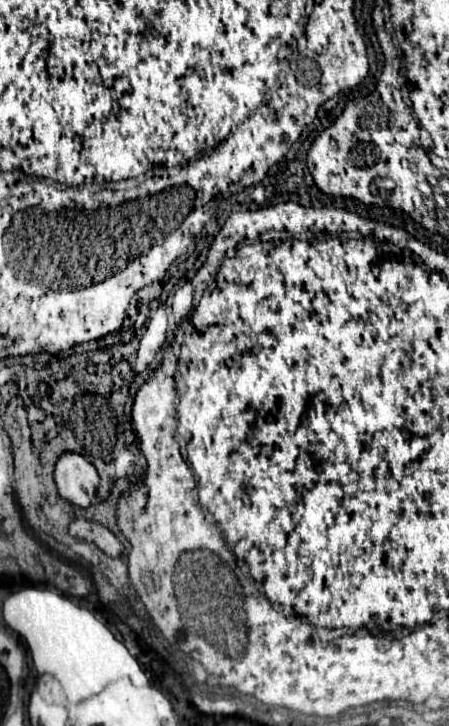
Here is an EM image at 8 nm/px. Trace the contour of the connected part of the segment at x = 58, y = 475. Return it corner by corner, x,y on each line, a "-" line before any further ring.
66,451
64,455
60,455
60,459
56,461
54,479
58,493
78,507
88,507
96,497
98,473
94,465
80,453

